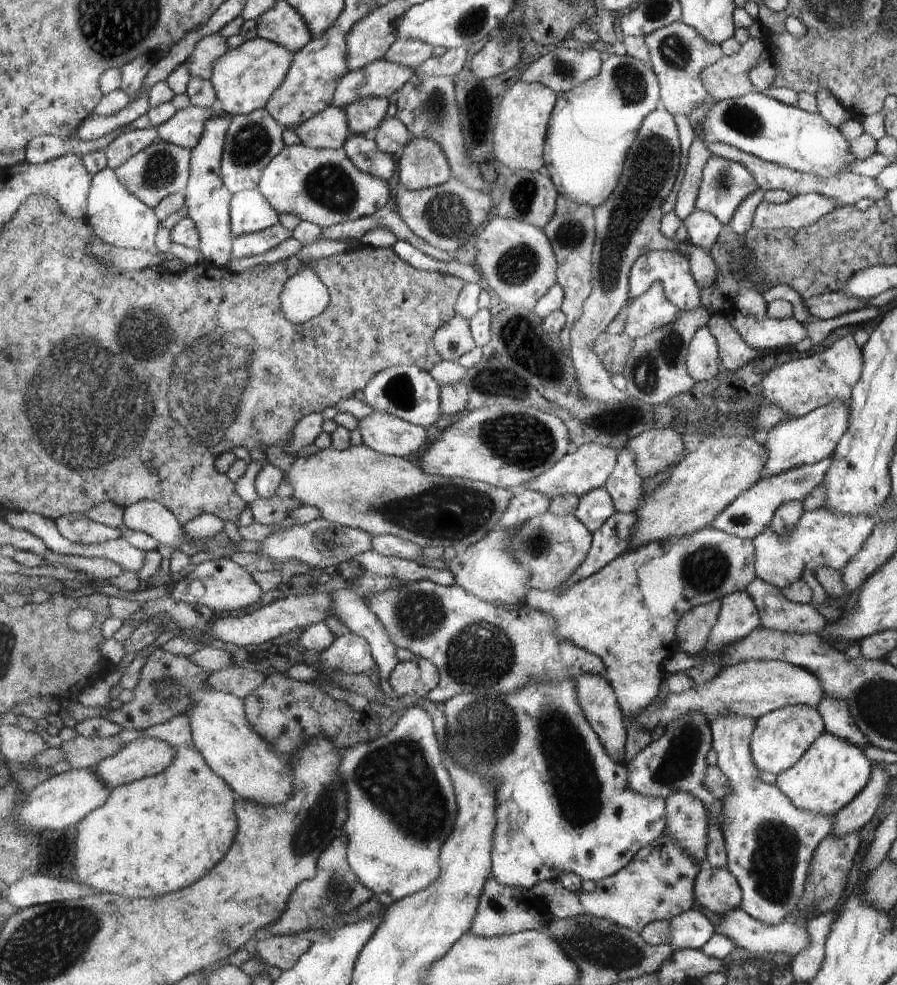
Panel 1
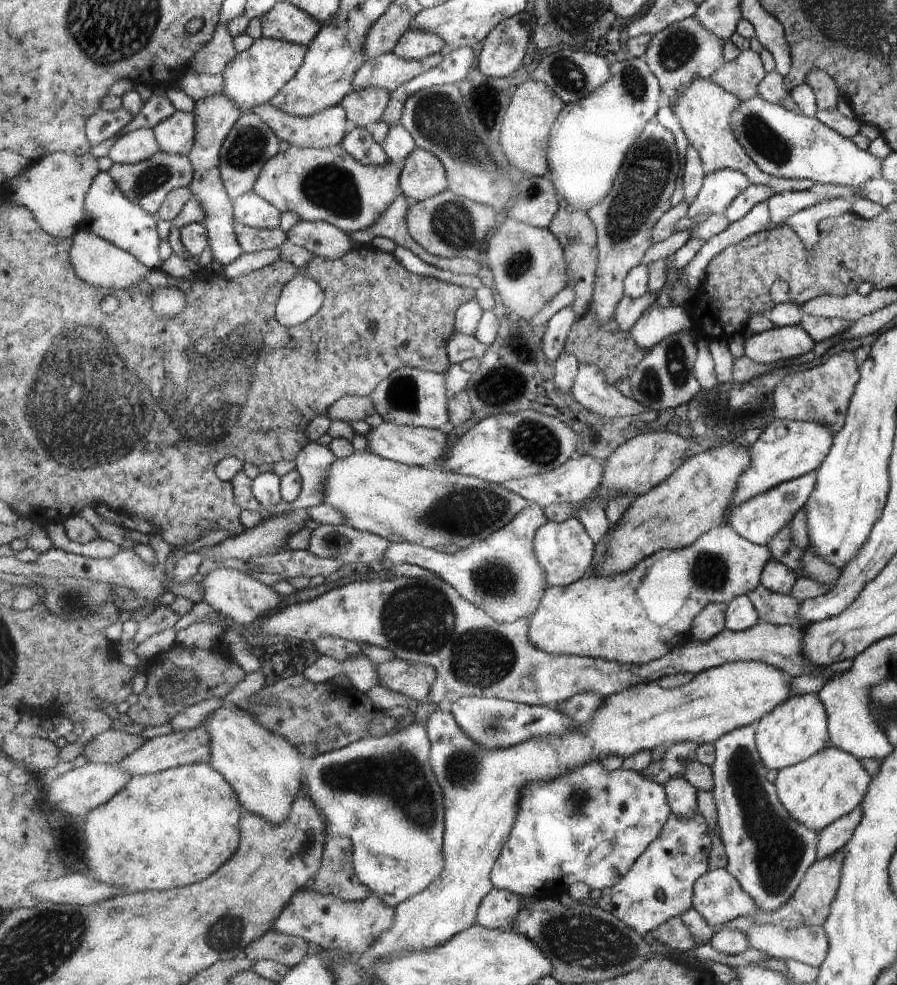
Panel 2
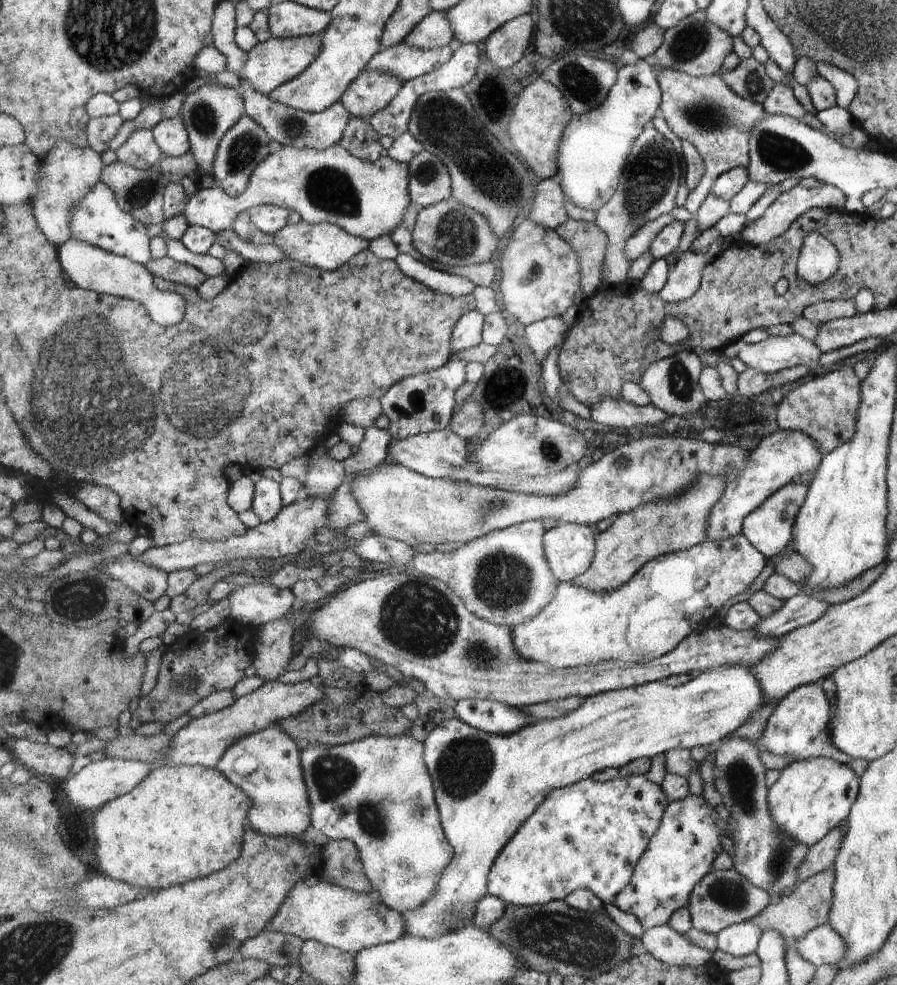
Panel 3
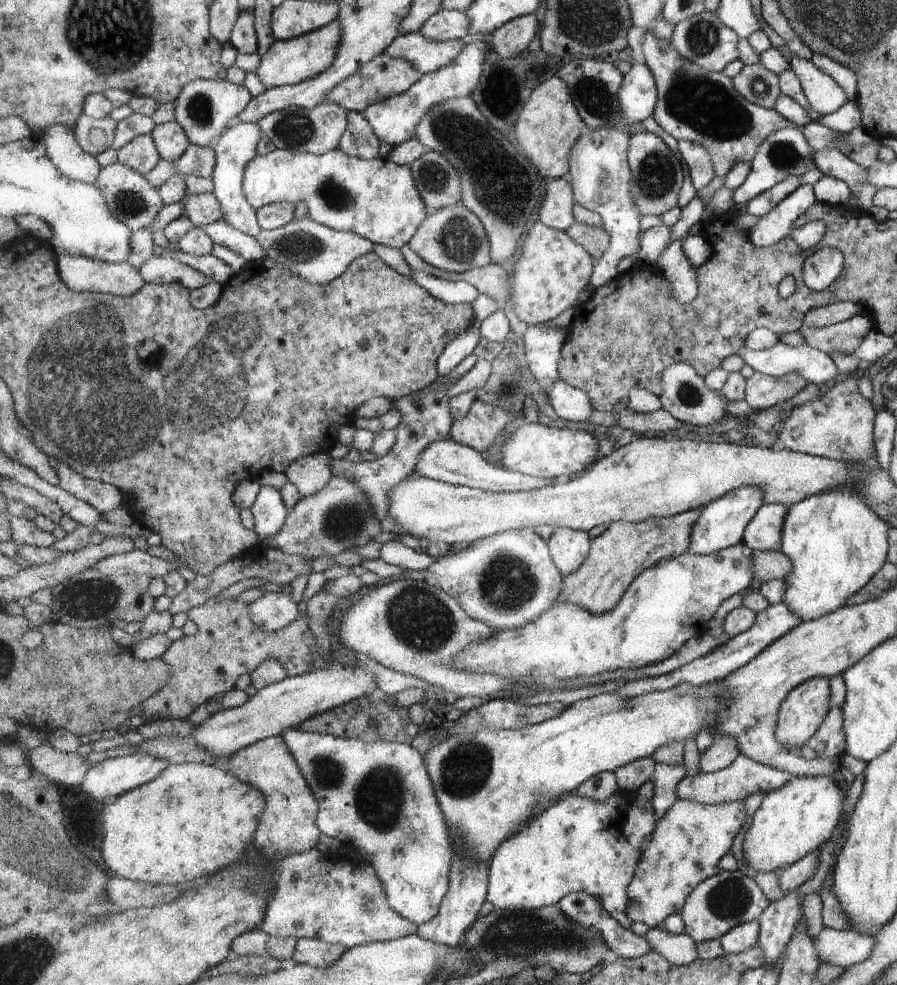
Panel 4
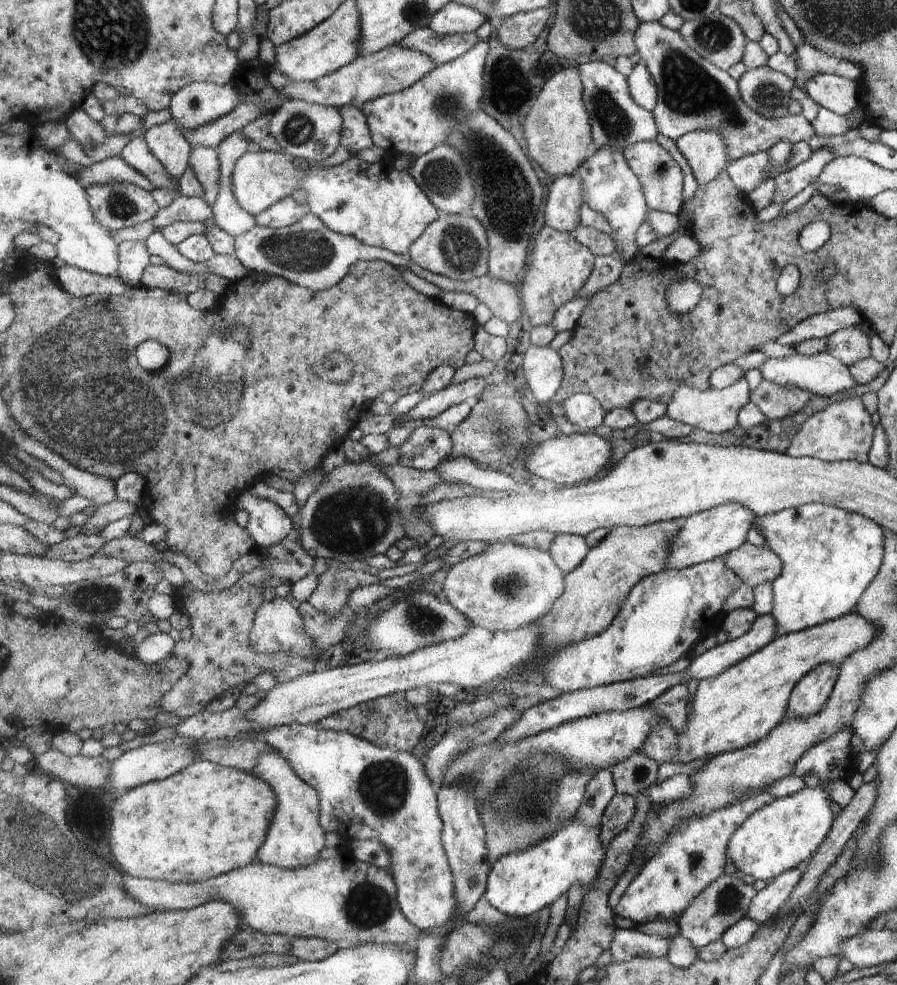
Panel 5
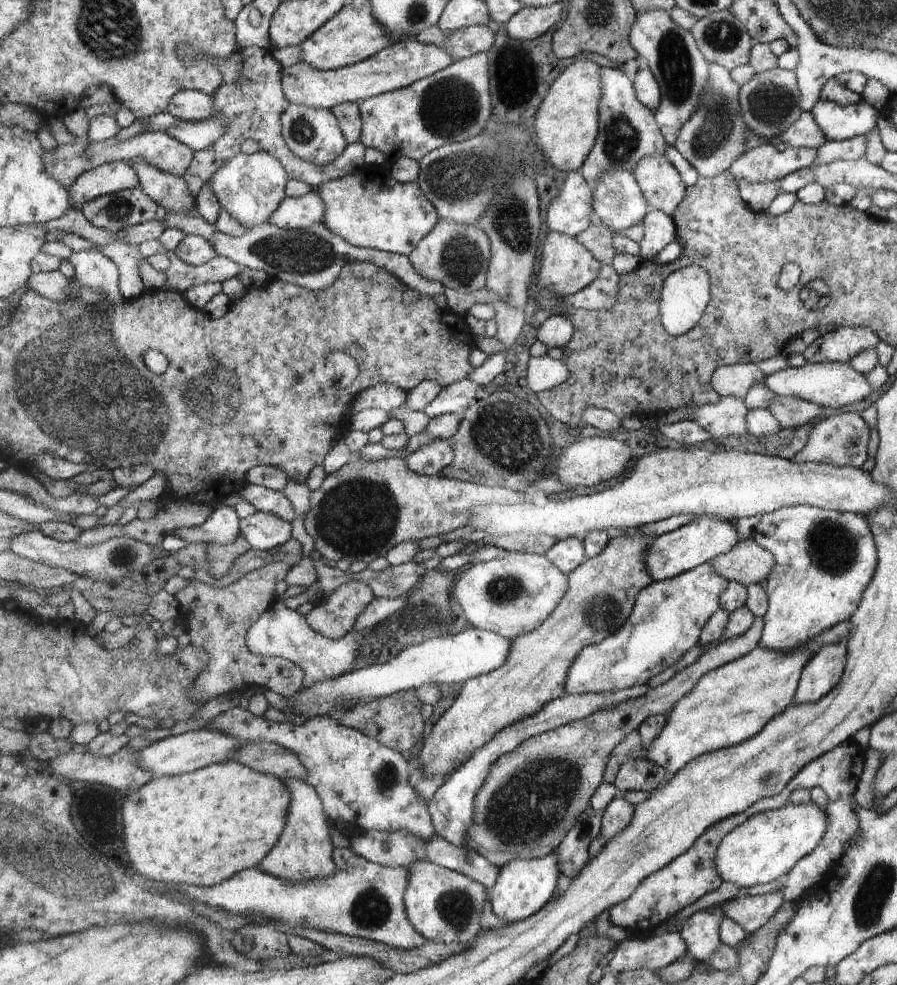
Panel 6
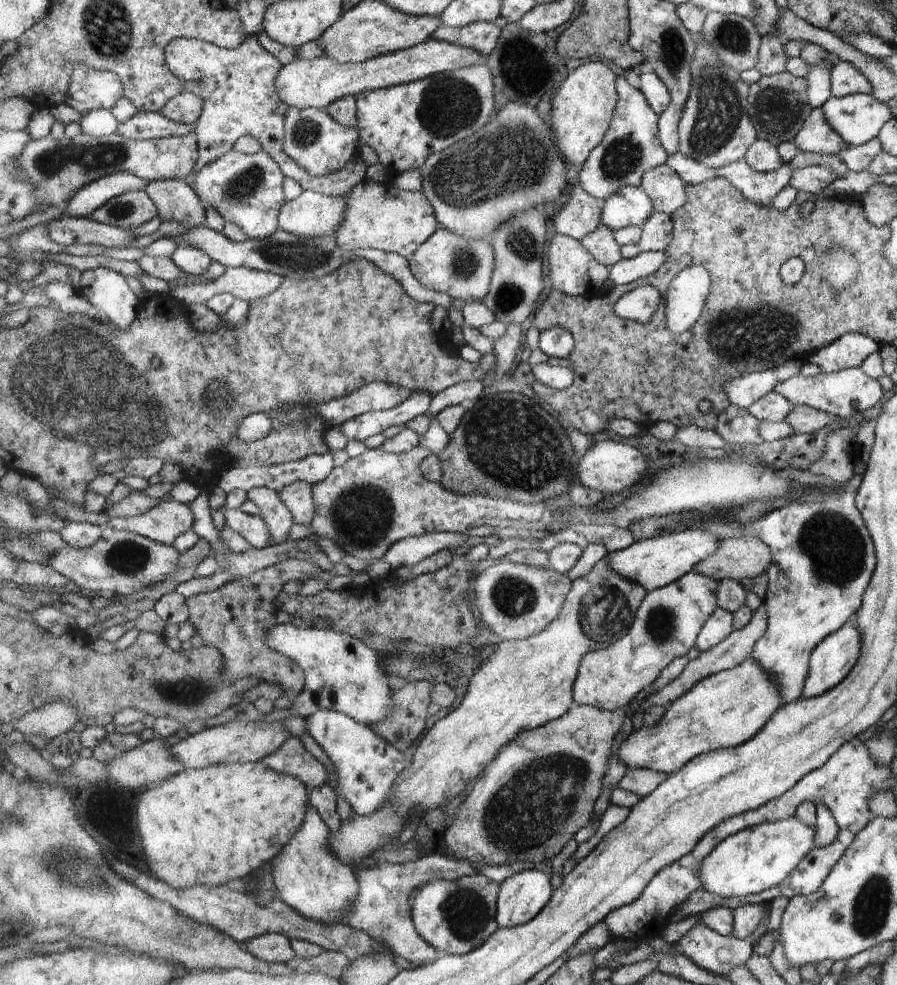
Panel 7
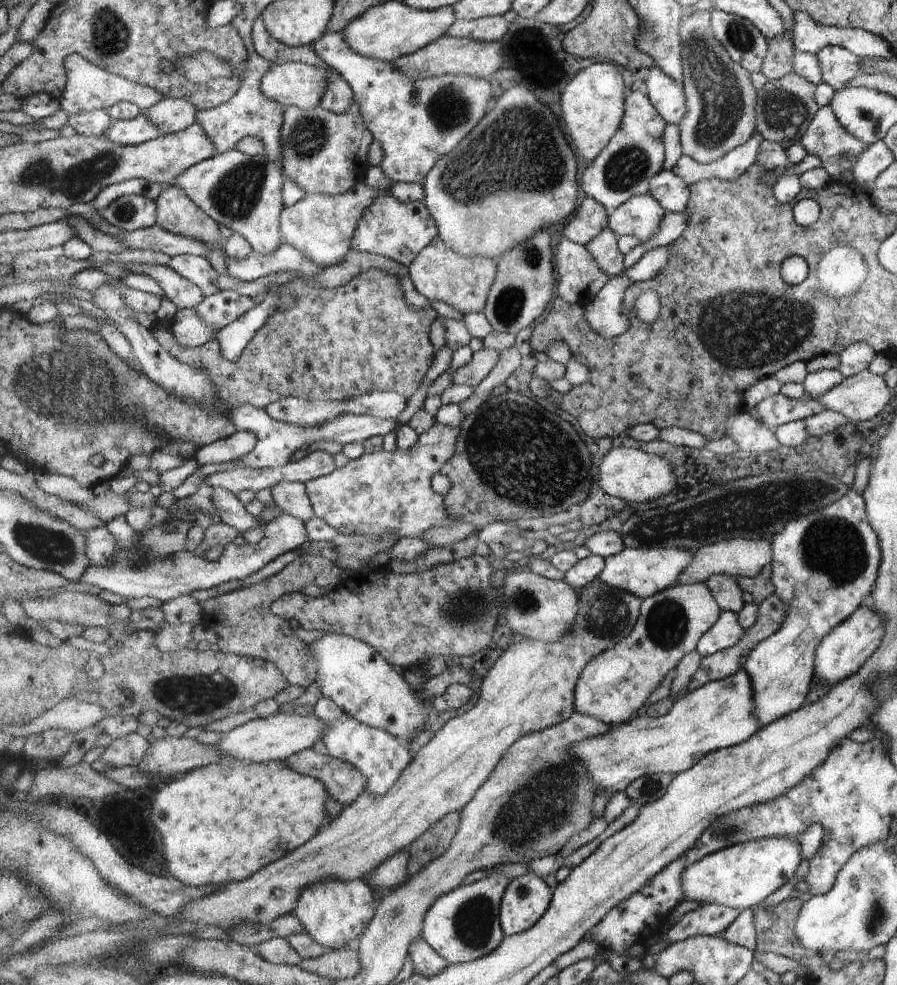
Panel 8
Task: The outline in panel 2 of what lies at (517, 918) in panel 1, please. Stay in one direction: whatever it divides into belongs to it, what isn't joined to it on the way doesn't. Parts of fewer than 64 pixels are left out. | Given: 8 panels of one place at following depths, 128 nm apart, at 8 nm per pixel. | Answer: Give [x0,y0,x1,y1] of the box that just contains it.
[478,888,521,930]

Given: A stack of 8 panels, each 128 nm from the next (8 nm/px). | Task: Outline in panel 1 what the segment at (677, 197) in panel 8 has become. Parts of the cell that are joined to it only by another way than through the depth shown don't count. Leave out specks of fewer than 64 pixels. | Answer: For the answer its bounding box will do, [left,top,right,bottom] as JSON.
[570,109,717,404]

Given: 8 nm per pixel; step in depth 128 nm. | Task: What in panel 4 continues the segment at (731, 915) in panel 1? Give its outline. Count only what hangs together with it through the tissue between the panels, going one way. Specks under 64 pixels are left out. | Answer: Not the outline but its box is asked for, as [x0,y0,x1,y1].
[812,926,873,968]

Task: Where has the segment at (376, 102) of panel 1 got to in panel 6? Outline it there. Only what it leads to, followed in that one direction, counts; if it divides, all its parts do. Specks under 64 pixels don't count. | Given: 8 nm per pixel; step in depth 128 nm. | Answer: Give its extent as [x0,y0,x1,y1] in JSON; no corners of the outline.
[282,38,459,110]

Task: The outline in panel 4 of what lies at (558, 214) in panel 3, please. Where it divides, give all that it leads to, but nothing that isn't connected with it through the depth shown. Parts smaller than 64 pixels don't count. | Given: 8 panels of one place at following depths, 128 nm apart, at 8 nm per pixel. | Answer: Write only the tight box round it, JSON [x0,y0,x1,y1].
[540,178,577,231]

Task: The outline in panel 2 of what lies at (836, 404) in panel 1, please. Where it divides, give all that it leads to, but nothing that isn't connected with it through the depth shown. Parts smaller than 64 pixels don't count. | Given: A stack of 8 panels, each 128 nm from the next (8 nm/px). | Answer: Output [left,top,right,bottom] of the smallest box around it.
[721,419,833,526]

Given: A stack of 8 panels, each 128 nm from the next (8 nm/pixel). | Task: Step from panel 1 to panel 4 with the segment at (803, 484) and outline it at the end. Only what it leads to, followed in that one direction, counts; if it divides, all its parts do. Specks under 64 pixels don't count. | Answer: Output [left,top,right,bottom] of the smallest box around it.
[742,504,785,551]

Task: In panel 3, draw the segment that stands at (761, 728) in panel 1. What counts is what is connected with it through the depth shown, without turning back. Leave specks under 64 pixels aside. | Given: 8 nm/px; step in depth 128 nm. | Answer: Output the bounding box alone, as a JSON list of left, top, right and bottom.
[760,683,852,767]

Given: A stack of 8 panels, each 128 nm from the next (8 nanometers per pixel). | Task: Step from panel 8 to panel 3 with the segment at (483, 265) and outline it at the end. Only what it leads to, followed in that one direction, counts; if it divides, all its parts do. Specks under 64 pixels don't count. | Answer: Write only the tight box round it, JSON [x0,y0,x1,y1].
[413,197,499,267]

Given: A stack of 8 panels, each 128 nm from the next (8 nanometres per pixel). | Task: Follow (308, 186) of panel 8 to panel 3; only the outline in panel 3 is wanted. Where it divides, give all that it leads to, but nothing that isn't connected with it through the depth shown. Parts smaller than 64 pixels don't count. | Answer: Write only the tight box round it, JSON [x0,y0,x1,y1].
[240,79,353,151]

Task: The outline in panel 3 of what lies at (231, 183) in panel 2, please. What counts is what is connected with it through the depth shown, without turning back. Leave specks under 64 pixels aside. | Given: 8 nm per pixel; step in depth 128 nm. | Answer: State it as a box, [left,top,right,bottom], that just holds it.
[213,115,270,196]

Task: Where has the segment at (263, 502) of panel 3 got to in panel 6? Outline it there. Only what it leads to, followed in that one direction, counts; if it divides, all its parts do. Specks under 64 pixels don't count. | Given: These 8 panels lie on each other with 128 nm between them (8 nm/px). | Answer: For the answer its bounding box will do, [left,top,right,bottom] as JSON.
[240,510,293,551]

